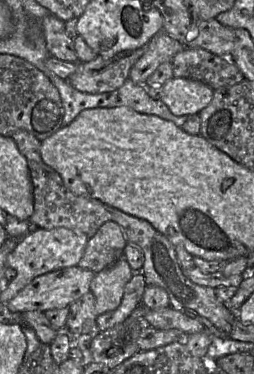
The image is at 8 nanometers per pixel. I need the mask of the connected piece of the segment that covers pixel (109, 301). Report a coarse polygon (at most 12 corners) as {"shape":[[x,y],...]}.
{"shape":[[123,257],[94,275],[97,316],[120,305],[133,270]]}

